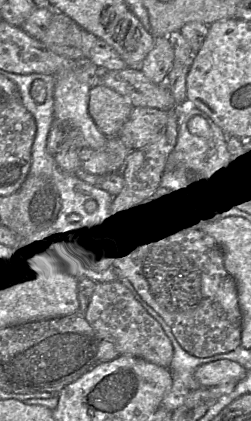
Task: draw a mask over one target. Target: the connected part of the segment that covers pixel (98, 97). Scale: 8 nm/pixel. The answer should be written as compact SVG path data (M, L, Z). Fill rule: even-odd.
M100 83L91 86L88 111L97 128L106 137L117 136L132 109L131 101L115 90Z

